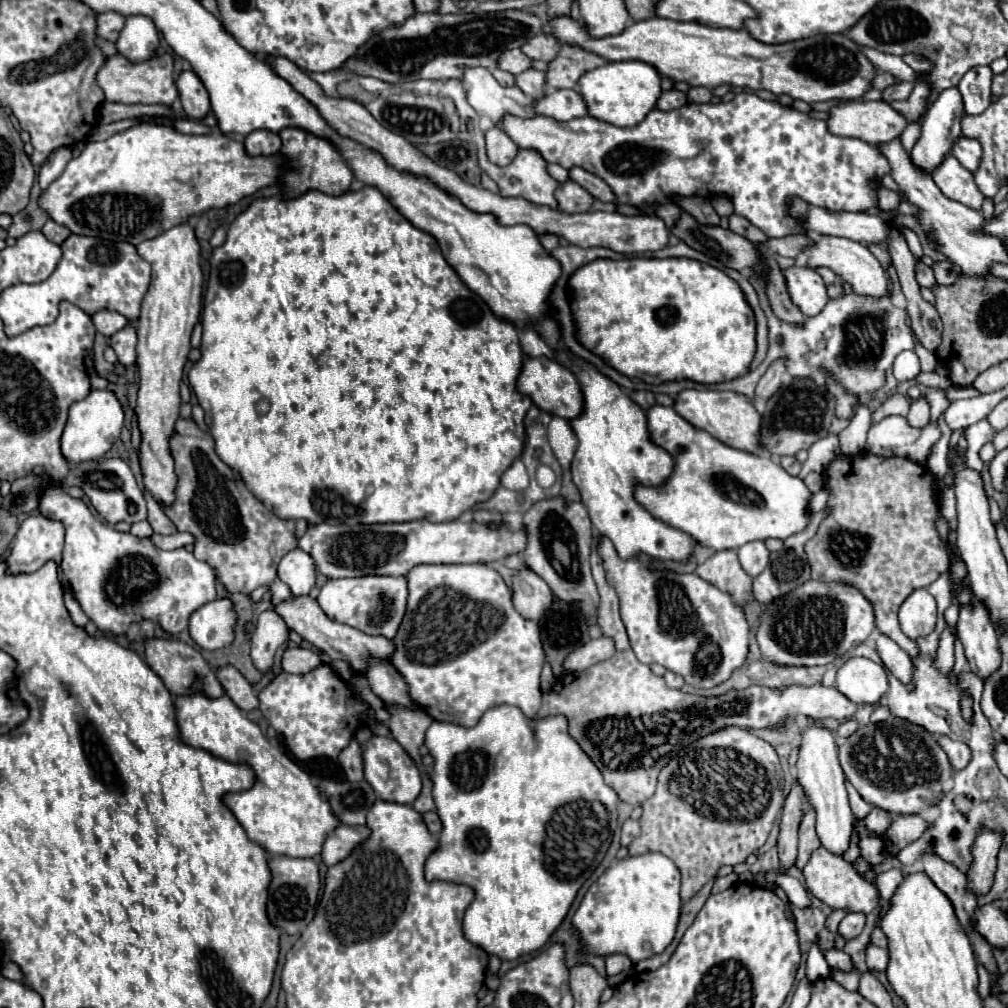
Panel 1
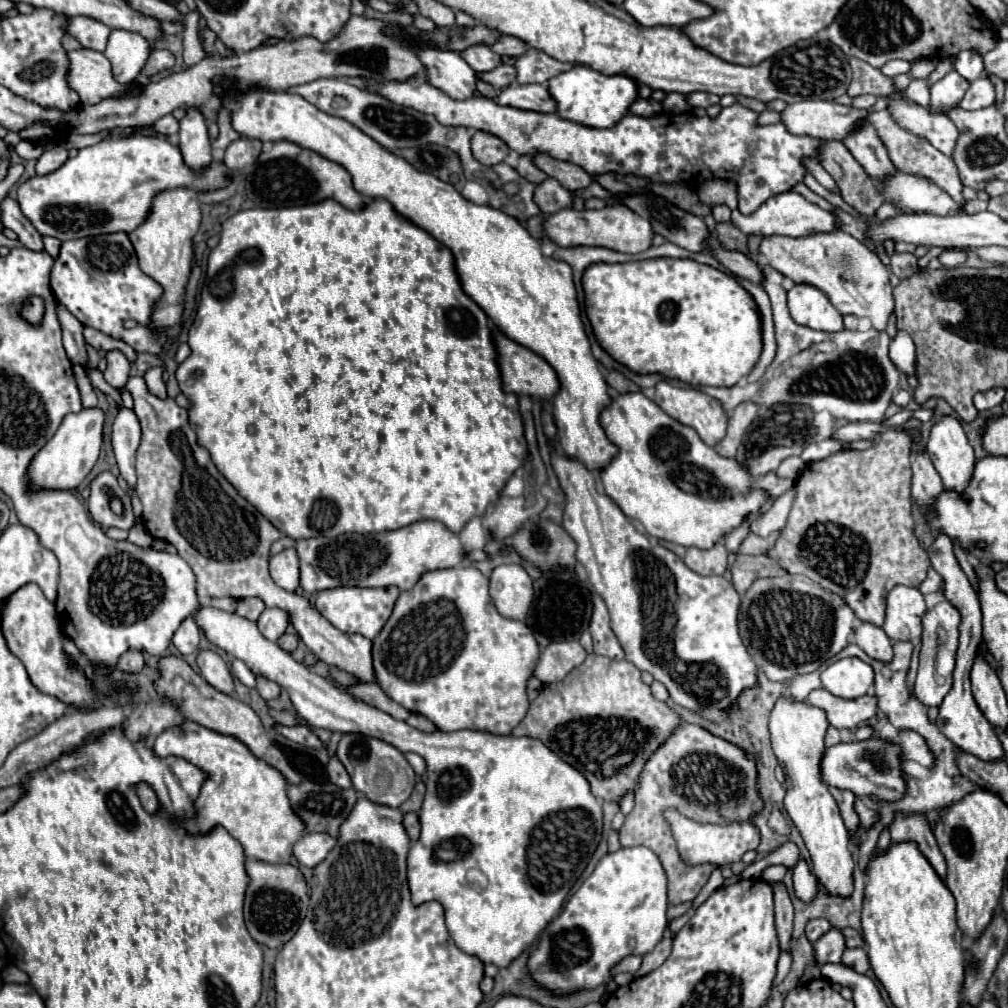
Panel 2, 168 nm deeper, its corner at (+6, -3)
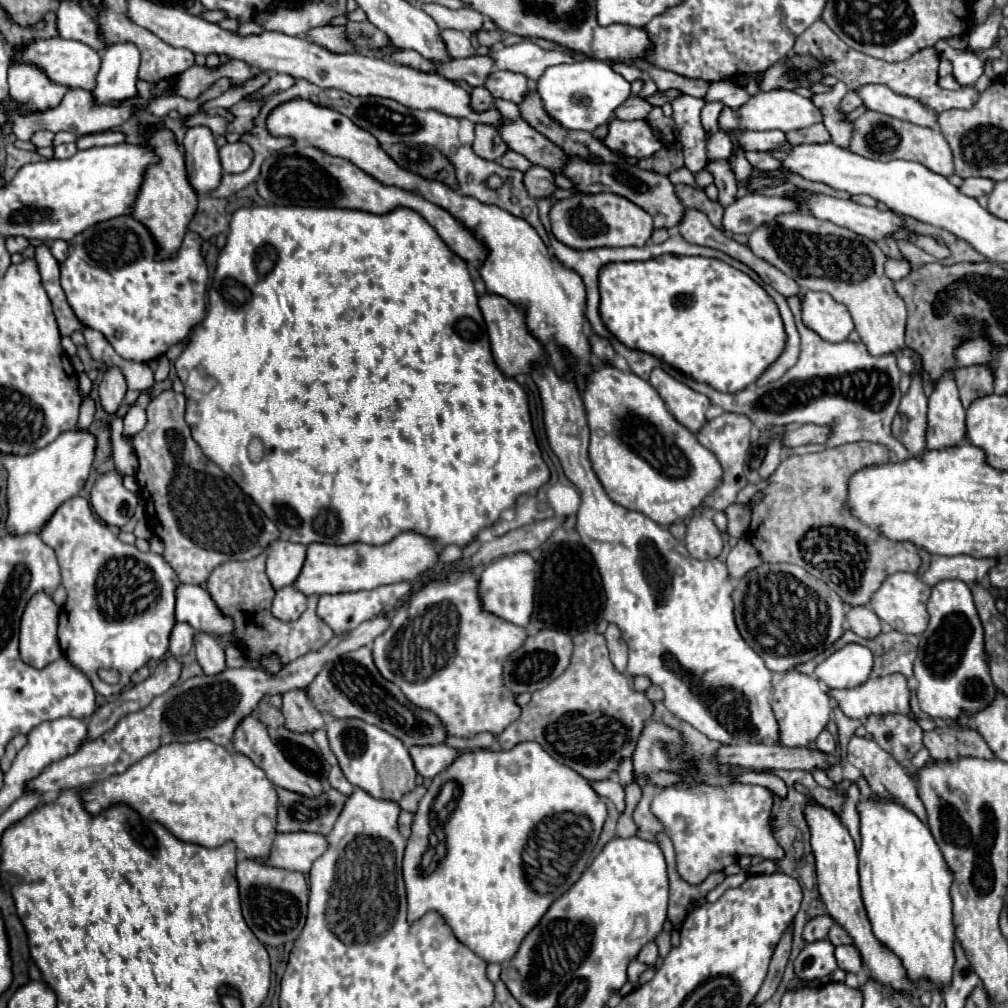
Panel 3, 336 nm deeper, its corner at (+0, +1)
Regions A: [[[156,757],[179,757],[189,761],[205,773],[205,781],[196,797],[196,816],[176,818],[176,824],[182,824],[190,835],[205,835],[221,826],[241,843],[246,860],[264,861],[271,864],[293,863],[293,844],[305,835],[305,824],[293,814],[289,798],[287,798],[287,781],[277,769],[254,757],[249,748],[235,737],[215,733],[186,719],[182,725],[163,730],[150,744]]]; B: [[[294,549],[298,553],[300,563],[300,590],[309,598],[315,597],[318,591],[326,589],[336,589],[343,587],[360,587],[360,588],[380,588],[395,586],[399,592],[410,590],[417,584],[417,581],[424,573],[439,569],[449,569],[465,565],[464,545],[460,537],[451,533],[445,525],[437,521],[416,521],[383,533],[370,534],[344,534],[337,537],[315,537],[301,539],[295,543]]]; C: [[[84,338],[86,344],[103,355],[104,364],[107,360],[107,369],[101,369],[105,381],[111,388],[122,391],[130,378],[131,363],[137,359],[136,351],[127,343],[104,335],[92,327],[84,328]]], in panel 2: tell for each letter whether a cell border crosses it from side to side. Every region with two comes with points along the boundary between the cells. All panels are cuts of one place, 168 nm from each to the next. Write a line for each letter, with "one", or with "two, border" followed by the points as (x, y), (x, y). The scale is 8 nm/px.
A: one
B: one
C: two, border (103, 355), (110, 350), (118, 350), (130, 364)

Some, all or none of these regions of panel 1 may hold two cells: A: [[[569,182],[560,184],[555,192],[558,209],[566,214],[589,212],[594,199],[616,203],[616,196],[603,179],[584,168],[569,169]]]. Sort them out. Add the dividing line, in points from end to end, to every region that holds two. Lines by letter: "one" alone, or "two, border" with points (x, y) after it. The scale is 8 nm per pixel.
A: two, border (570, 180), (581, 185), (594, 198)

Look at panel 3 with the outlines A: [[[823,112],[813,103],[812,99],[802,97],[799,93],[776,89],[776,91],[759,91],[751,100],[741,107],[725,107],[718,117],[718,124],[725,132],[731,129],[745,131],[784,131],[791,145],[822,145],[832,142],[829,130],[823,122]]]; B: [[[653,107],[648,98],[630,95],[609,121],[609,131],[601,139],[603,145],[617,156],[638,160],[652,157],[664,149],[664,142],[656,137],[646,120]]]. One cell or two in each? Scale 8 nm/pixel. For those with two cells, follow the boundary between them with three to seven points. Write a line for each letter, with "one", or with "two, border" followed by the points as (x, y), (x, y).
A: two, border (820, 123), (817, 122), (805, 128), (799, 128), (786, 133)
B: two, border (614, 118), (630, 120), (645, 120)

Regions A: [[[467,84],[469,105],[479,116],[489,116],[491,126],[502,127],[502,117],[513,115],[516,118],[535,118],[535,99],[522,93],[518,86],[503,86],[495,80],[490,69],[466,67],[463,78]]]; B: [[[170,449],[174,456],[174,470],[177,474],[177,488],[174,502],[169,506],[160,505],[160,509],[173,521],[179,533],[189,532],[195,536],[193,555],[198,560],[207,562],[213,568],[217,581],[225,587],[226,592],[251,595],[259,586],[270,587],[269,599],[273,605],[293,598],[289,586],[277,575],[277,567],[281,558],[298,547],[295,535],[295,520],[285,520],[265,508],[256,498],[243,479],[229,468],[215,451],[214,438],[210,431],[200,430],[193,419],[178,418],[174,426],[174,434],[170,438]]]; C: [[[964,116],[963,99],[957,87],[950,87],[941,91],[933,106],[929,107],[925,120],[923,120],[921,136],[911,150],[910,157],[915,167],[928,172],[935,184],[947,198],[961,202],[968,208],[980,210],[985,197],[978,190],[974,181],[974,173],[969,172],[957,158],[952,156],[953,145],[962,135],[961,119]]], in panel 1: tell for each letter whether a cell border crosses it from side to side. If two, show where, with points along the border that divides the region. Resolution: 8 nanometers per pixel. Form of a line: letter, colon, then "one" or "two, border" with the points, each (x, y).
A: one
B: one
C: two, border (951, 155), (948, 154), (931, 174)

